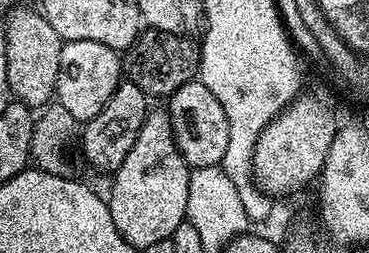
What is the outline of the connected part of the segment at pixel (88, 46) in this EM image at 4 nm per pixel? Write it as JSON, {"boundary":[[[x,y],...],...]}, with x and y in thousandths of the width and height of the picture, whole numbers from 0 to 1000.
{"boundary":[[[173,162],[160,186],[163,265],[154,273],[146,395],[206,486],[247,478],[285,407],[317,360],[322,324],[336,300],[336,245],[325,213],[282,170]]]}

